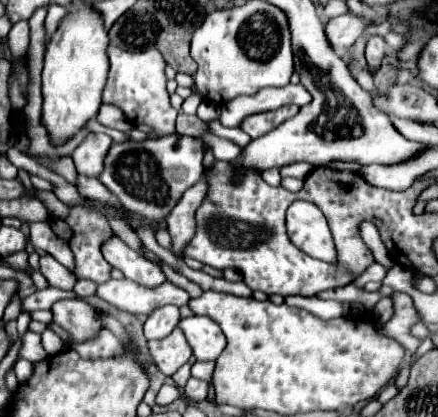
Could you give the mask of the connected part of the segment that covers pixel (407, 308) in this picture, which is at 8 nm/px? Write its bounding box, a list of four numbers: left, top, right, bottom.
[374,293,420,355]

